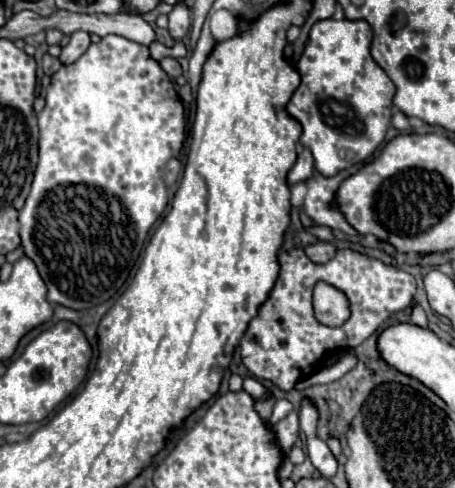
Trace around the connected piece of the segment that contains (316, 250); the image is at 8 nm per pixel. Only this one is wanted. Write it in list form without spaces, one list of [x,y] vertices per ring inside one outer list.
[[[320,242],[320,244],[314,244],[314,246],[306,246],[304,252],[312,262],[326,264],[336,254],[336,246],[332,242]]]

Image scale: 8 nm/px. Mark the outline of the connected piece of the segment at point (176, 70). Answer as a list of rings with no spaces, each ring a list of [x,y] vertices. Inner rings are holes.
[[[166,57],[160,61],[160,65],[170,78],[176,79],[183,73],[176,59]]]

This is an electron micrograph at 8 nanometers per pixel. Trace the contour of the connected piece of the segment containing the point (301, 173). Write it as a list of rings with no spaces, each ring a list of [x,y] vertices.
[[[304,146],[298,148],[298,160],[296,164],[290,168],[288,172],[288,184],[296,184],[296,182],[304,182],[314,174],[314,158],[312,152]]]

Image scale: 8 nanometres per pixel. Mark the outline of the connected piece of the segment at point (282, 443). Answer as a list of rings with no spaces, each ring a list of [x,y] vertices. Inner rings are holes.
[[[290,412],[286,418],[282,418],[280,422],[276,422],[272,426],[272,432],[276,436],[276,442],[280,446],[280,450],[284,452],[284,458],[288,458],[292,446],[296,444],[298,440],[298,414],[296,412]]]

